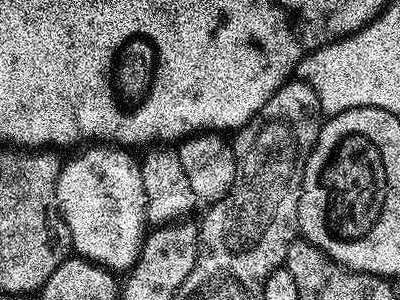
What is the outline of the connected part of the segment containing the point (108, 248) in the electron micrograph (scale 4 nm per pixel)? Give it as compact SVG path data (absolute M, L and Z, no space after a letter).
M94 144L82 148L75 158L66 158L62 163L62 171L56 180L56 200L58 211L62 213L64 224L70 233L70 245L75 255L97 262L111 272L129 271L138 261L138 253L142 250L143 241L148 233L146 217L146 193L142 179L142 167L131 151L113 144Z

